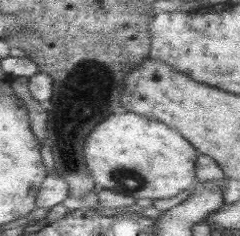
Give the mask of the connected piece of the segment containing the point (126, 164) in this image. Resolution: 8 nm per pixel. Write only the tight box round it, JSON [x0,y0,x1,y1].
[82,113,198,199]

